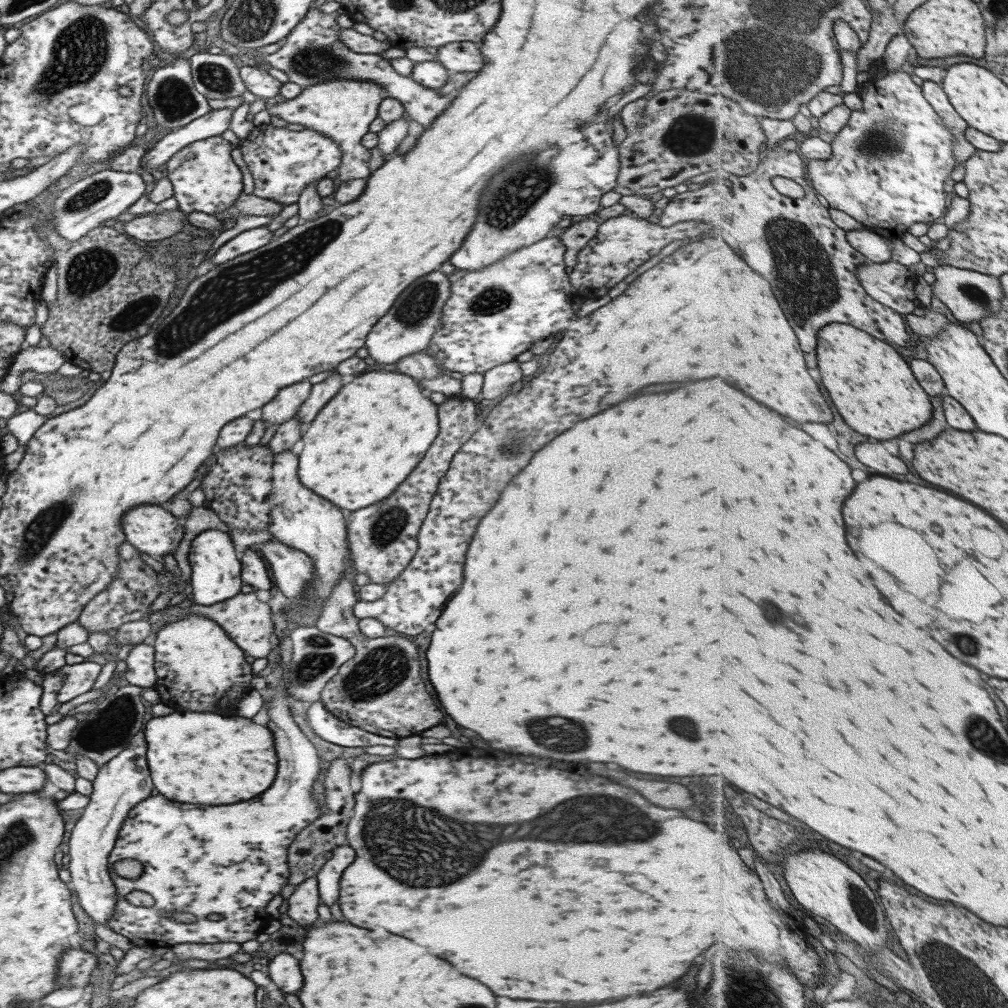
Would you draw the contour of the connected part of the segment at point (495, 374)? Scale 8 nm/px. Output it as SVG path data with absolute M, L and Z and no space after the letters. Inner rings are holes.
M518 360L499 364L483 374L482 398L492 400L511 390L512 384L522 378L522 368Z

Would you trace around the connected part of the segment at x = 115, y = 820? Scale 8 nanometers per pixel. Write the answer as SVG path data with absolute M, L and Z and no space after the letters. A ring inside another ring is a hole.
M140 730L118 756L99 767L97 777L93 781L82 777L75 779L74 790L89 796L89 803L84 807L68 842L68 870L71 874L69 886L76 890L84 912L95 923L104 926L108 925L108 920L116 908L116 885L108 873L108 856L132 807L148 798L154 790L146 756L147 742L144 730Z

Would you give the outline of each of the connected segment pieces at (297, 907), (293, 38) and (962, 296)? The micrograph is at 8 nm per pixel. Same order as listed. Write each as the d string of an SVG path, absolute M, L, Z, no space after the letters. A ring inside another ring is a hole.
M308 878L295 885L295 890L287 901L289 904L287 914L292 920L307 927L318 922L318 905L321 904L321 898L315 878Z
M319 8L310 9L294 30L282 40L280 49L274 54L264 56L264 65L282 70L288 81L295 82L302 89L337 79L371 82L380 86L387 93L387 97L399 100L405 109L405 115L419 122L423 128L432 125L432 121L449 108L455 93L439 96L437 91L423 88L411 77L398 74L391 63L380 57L380 54L360 54L350 50L338 40L341 26L336 22L337 17L336 13L324 13Z
M940 265L934 268L937 276L936 284L933 286L935 294L953 310L963 324L968 325L972 321L982 324L982 319L986 319L988 315L1002 311L1006 293L1001 277L952 265Z

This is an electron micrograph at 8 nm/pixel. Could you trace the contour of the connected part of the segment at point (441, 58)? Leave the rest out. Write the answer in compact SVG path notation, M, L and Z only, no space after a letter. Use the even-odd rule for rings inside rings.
M470 41L445 44L438 49L435 60L452 73L478 72L484 65L480 43Z

